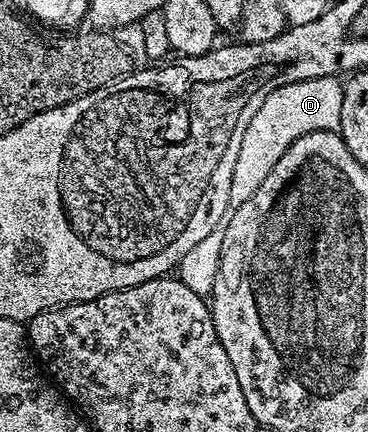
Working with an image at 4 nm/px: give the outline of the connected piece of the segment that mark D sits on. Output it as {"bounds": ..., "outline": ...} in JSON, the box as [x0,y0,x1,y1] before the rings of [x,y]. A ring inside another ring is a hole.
{"bounds":[231,76,345,206],"outline":[[[340,76],[287,83],[271,91],[263,107],[255,111],[255,119],[247,123],[247,135],[243,135],[243,147],[239,147],[239,163],[235,163],[235,175],[231,179],[232,204],[238,206],[247,203],[271,175],[282,155],[300,137],[324,129],[340,130],[344,94],[345,86]]]}

